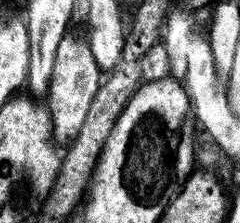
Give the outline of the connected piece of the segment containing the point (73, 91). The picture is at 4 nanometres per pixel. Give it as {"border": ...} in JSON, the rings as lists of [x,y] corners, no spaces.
{"border":[[[69,36],[58,44],[58,64],[54,64],[54,76],[46,95],[46,109],[52,117],[52,136],[57,143],[71,144],[78,132],[82,132],[90,110],[94,108],[94,98],[105,81],[98,60],[94,58],[91,41],[84,39],[83,42],[80,38]]]}

